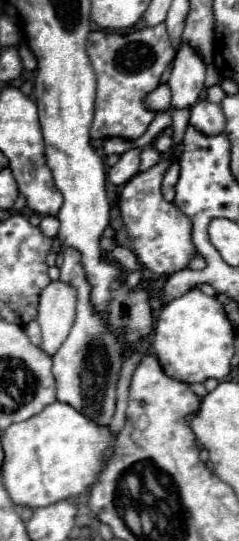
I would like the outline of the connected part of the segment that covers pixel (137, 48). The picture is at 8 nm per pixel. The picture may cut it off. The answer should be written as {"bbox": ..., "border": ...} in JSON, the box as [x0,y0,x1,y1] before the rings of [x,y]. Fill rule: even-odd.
{"bbox":[88,25,176,141],"border":[[[166,25],[144,27],[132,33],[106,33],[90,31],[88,35],[88,57],[96,73],[96,113],[90,137],[108,139],[122,137],[134,141],[144,135],[150,121],[156,117],[146,111],[144,97],[154,91],[160,83],[160,75],[166,65],[176,57],[176,47],[172,47]]]}

